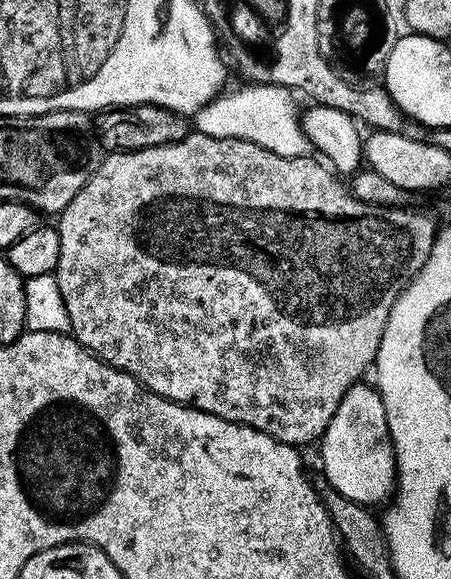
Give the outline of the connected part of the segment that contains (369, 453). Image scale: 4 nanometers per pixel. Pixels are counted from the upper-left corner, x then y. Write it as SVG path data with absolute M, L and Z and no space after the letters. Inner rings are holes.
M354 384L342 395L342 403L338 403L338 411L334 411L318 448L327 488L359 505L377 507L383 506L396 488L396 452L380 390L375 384L364 384Z

